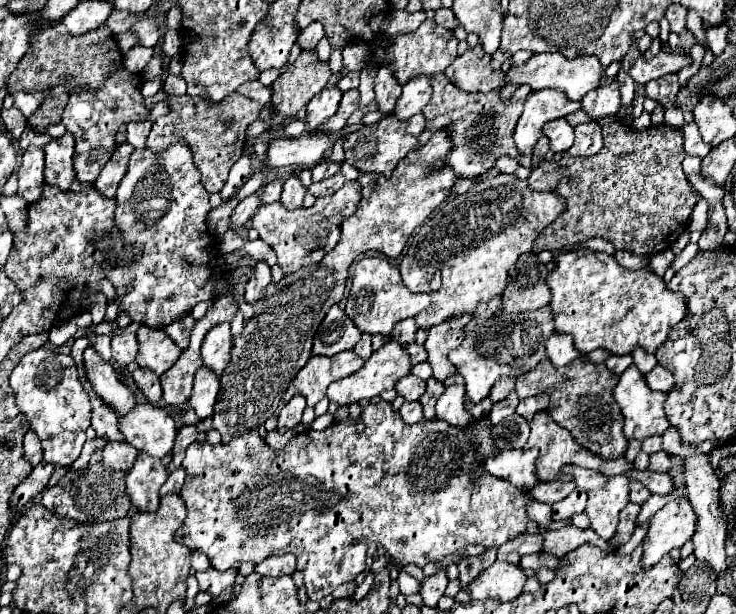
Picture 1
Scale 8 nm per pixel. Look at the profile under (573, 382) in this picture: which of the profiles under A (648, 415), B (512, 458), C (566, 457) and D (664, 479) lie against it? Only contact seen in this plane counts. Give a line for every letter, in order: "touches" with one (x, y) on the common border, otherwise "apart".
A: touches (620, 409)
B: apart
C: touches (567, 430)
D: apart

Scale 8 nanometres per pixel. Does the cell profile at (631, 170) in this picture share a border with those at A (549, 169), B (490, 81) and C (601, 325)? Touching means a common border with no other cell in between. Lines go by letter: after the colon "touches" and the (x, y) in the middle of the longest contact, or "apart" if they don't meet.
A: touches (561, 176)
B: apart
C: touches (564, 252)

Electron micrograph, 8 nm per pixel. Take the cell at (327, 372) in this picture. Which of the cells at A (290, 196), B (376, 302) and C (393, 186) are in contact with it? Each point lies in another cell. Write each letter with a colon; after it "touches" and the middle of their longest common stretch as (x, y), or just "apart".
A: apart
B: apart
C: touches (294, 377)

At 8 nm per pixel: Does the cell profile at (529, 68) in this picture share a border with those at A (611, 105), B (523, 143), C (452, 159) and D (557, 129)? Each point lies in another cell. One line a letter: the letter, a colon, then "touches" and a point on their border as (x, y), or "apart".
A: touches (588, 92)
B: touches (558, 89)
C: touches (528, 86)
D: apart

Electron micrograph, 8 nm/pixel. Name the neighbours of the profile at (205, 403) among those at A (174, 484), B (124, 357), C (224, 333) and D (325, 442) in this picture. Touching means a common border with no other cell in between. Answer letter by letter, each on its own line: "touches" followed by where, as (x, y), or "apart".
A: apart
B: apart
C: touches (211, 370)
D: apart

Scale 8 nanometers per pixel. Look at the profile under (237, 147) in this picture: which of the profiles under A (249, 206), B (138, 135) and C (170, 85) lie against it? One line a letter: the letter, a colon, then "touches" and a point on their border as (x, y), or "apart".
A: apart
B: touches (148, 135)
C: touches (178, 95)

